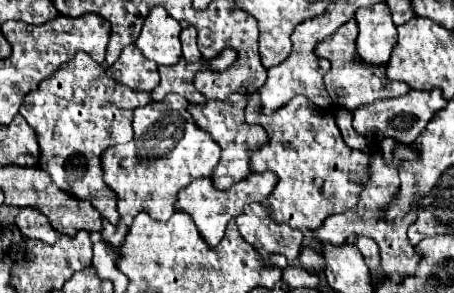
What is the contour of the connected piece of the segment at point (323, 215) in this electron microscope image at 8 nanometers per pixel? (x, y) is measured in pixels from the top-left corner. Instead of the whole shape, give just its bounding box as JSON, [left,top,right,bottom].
[245,93,371,229]

